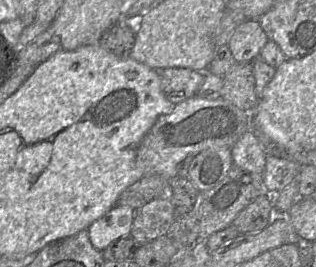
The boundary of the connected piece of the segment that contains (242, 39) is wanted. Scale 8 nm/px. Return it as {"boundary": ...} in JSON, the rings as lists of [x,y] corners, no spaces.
{"boundary":[[[245,19],[235,28],[227,46],[237,63],[252,62],[268,40],[258,19]]]}

